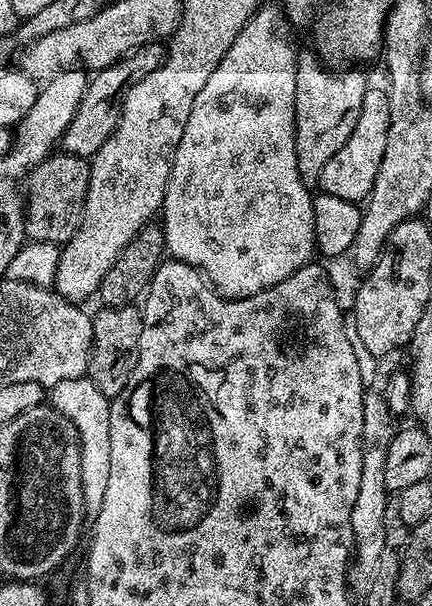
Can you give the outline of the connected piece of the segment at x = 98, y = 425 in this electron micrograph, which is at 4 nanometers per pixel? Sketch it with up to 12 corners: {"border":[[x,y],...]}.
{"border":[[89,378],[61,381],[49,403],[77,429],[83,506],[109,482],[111,400]]}

